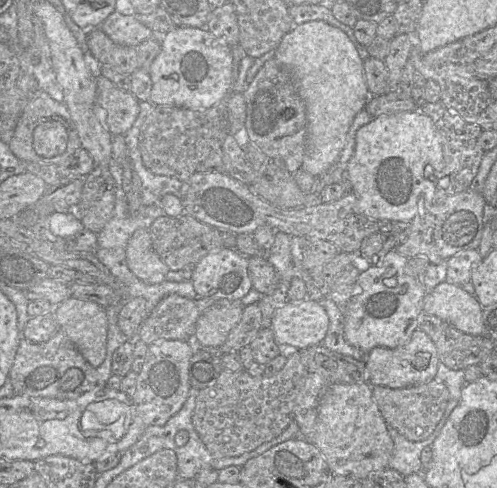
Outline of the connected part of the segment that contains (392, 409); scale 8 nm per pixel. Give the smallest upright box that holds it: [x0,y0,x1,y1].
[372,379,449,442]

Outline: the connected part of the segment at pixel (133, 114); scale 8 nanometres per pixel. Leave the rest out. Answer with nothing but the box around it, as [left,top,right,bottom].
[96,71,140,136]

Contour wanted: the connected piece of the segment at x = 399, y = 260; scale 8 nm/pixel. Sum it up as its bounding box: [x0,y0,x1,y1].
[342,250,425,353]

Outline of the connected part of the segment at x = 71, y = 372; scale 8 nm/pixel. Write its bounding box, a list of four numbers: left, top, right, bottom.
[9,329,98,400]

